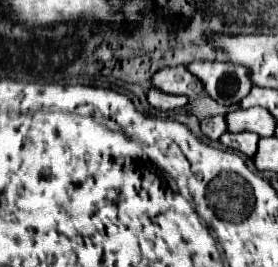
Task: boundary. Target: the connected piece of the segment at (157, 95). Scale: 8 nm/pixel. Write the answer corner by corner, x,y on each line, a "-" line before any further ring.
149,89
147,91
147,103
159,111
169,111
169,109
177,109
177,107
187,105
187,97
169,95
169,93
163,93
157,89

